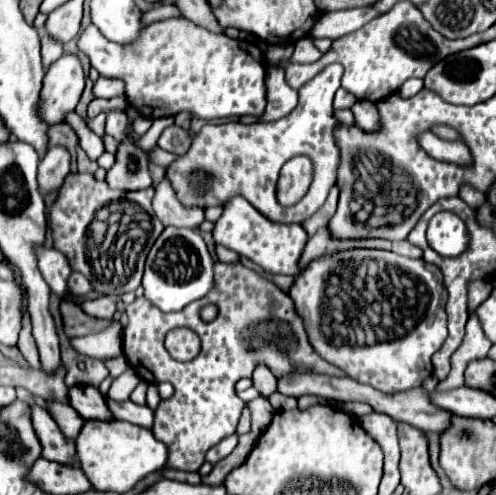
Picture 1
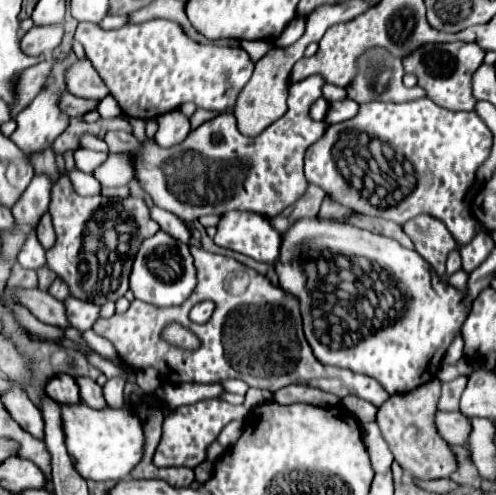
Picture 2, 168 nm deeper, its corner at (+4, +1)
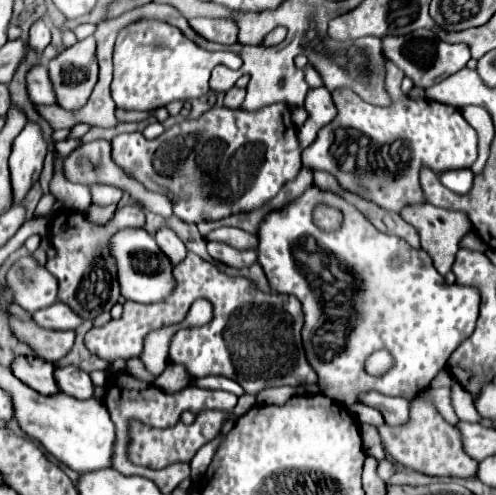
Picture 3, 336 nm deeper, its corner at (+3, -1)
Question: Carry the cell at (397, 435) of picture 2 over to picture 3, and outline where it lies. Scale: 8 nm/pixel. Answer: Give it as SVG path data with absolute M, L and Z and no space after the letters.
M414 397L410 401L408 421L398 427L384 423L378 427L378 433L382 437L384 451L392 455L394 461L404 465L406 469L426 475L436 475L436 477L476 477L478 463L462 451L458 427L442 419L430 397Z

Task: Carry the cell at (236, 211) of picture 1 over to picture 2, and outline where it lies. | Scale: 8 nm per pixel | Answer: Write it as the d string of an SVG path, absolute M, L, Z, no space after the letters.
M229 211L217 225L215 245L243 253L255 261L275 263L279 257L281 233L257 213Z

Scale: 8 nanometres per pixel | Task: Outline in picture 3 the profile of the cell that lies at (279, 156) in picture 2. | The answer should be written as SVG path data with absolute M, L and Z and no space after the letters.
M274 103L258 113L214 107L198 121L184 121L166 129L158 139L148 141L142 133L122 133L110 143L114 163L148 191L170 197L174 215L186 223L216 221L260 209L302 169L302 145L286 103Z

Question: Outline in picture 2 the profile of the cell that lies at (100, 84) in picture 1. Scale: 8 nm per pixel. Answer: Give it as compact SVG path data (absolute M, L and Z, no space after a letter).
M87 57L77 59L65 71L65 85L71 95L83 99L103 99L109 95L109 89L105 87L103 79L99 79L99 73Z

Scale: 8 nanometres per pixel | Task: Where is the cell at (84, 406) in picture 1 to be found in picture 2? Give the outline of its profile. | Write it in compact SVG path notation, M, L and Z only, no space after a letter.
M59 373L45 385L45 395L51 395L51 399L57 399L57 403L63 405L75 405L79 403L79 387L75 379L67 373Z

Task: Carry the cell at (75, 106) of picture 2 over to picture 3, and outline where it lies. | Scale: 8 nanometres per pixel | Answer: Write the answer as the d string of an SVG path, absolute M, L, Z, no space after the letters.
M36 65L28 73L26 81L28 81L28 95L36 105L58 105L46 65Z

